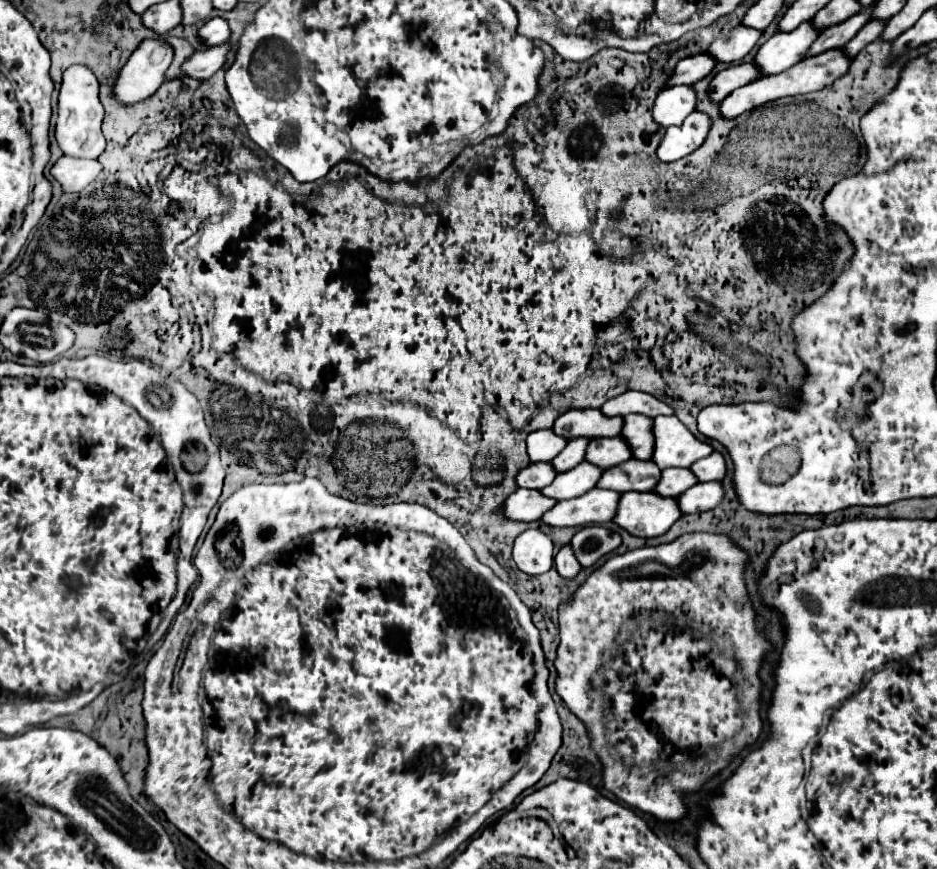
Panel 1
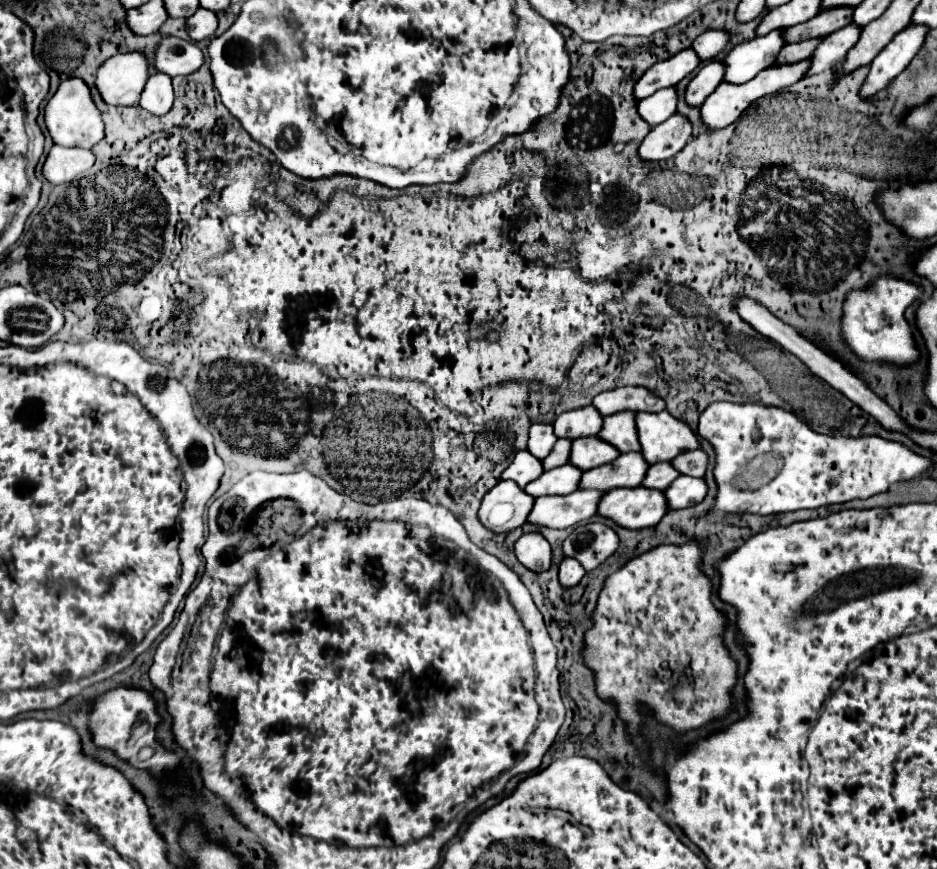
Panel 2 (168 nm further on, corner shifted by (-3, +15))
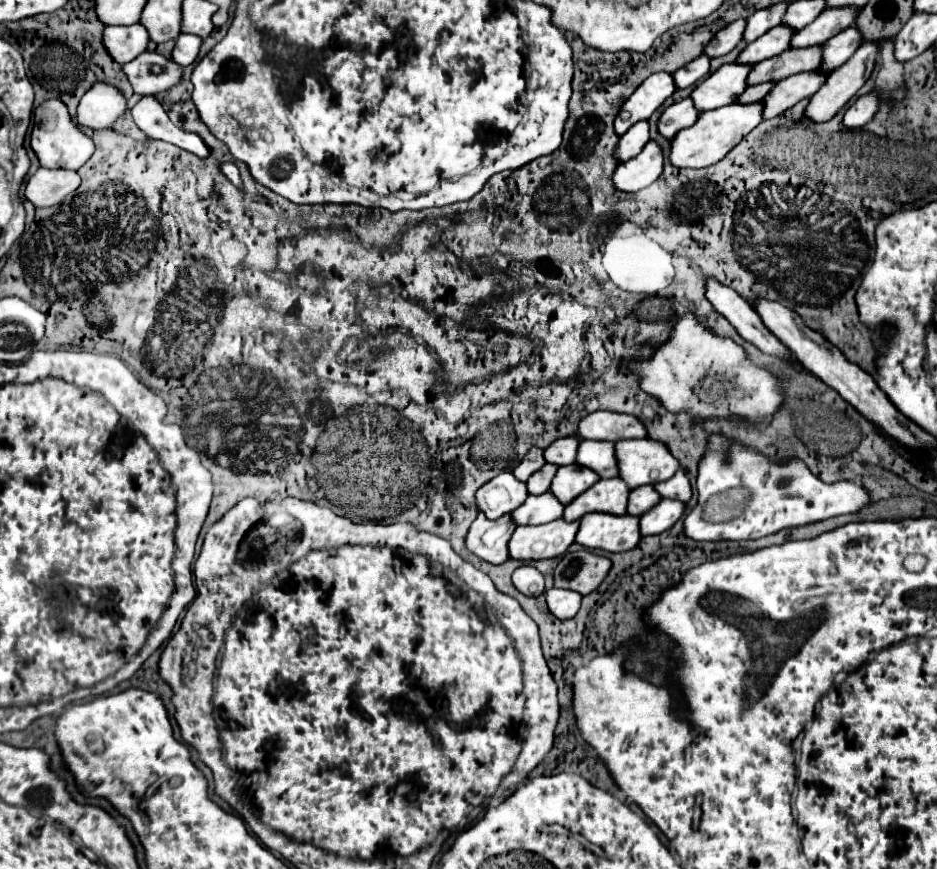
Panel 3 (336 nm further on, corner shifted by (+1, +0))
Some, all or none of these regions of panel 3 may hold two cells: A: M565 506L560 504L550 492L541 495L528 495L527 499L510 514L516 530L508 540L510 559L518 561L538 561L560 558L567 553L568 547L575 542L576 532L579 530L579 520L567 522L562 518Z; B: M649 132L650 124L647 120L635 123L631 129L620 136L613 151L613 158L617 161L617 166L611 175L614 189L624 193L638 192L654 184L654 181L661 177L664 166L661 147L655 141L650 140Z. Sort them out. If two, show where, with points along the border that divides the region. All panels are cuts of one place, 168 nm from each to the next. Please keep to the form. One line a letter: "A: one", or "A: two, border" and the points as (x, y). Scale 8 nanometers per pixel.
A: two, border (561, 518), (555, 518), (542, 524), (521, 525), (517, 527)
B: two, border (649, 139), (635, 155), (617, 164)

